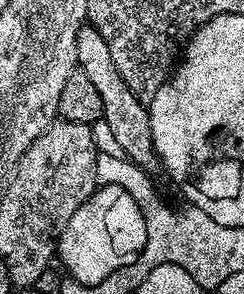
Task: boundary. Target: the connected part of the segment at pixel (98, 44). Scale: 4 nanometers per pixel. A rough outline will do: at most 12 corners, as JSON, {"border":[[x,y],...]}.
{"border":[[95,26],[78,29],[77,69],[100,92],[102,122],[127,160],[160,163],[147,103],[124,84]]}

